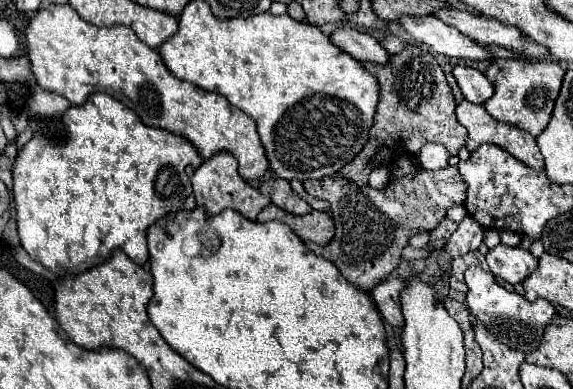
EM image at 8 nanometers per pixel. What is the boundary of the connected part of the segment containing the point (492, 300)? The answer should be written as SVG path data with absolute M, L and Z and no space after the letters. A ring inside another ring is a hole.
M468 267L464 275L466 275L464 281L466 281L468 289L470 289L468 295L466 295L466 303L468 303L470 313L483 323L488 323L490 332L493 332L489 329L492 328L495 334L503 333L496 337L504 341L509 347L524 351L525 354L532 353L540 345L544 329L552 323L552 319L556 315L556 309L544 299L538 299L538 301L530 303L522 295L504 289L502 285L498 285L494 281L494 275L490 271L484 271L480 267Z

